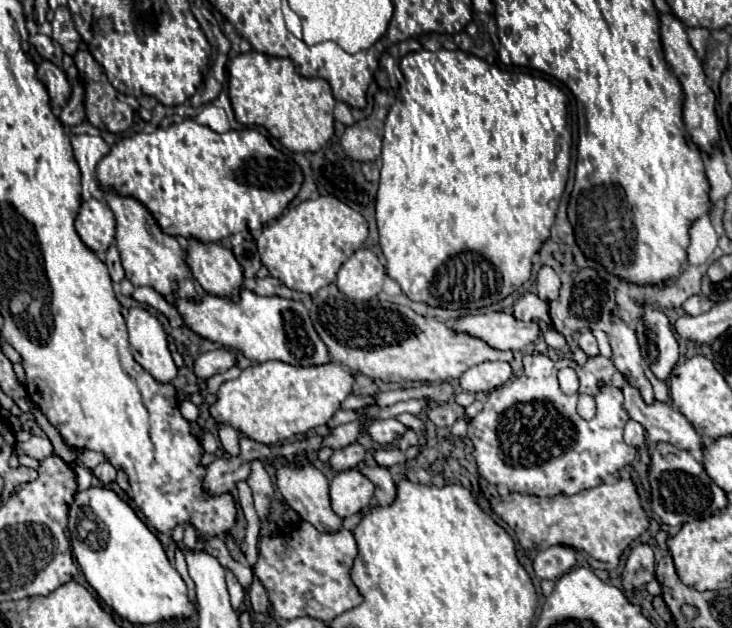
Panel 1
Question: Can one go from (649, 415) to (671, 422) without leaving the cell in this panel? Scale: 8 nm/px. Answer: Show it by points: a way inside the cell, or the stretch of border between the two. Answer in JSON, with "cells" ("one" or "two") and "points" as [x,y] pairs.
{"cells":"one","points":[[662,417]]}

